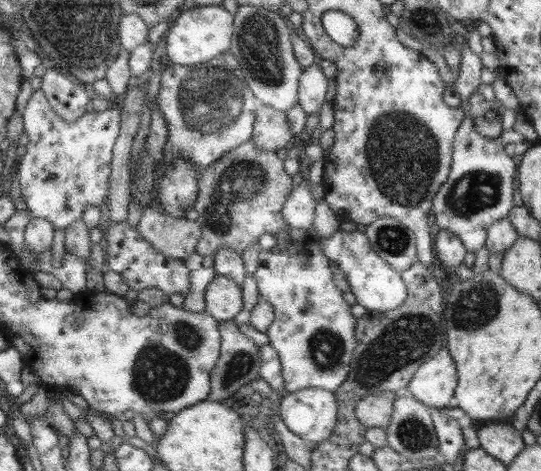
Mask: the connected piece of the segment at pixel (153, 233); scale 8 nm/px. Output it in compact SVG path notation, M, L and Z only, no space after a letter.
M157 201L149 203L143 207L142 219L136 228L136 231L150 243L155 251L177 260L184 261L187 257L196 253L196 248L201 236L201 229L195 220L176 219L163 213L163 207L159 206Z

